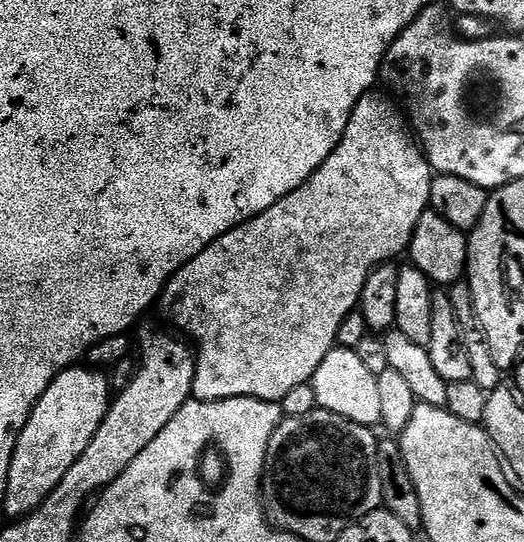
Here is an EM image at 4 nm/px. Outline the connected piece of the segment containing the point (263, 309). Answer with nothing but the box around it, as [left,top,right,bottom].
[161,92,433,403]

